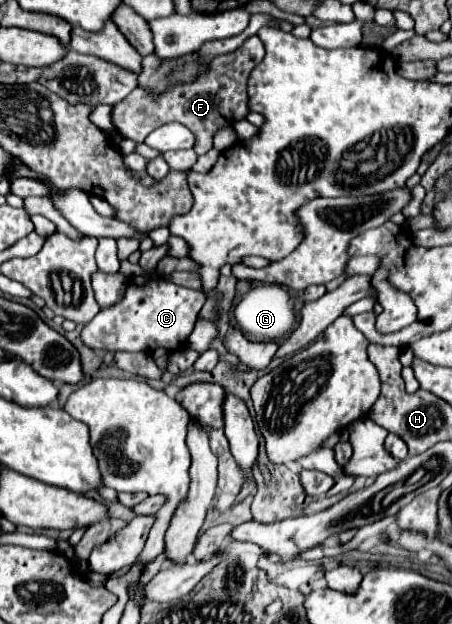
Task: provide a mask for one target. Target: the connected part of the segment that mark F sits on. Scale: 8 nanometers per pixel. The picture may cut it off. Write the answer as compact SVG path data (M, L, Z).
M250 36L238 50L224 54L224 56L216 56L212 60L212 70L204 74L204 78L200 76L192 84L170 88L158 98L148 96L142 88L136 88L132 94L128 94L128 98L124 98L124 102L112 106L112 124L124 138L142 142L144 134L156 130L158 126L168 124L168 122L180 122L188 126L192 134L196 134L194 152L206 154L212 148L214 134L220 128L232 126L236 120L246 118L248 114L246 82L248 82L250 72L262 62L262 58L264 58L262 40L258 36Z

